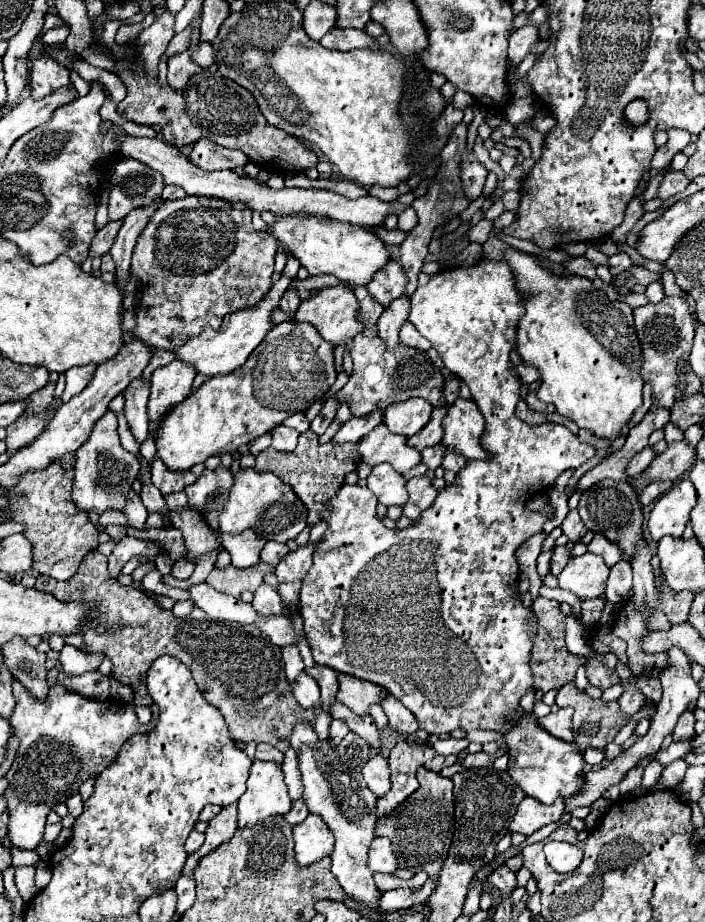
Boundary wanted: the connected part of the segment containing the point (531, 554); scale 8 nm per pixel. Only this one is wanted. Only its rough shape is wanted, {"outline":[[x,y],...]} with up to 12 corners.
{"outline":[[545,533],[527,539],[517,549],[521,573],[531,583],[533,601],[539,597],[541,577],[535,559],[541,553]]}

